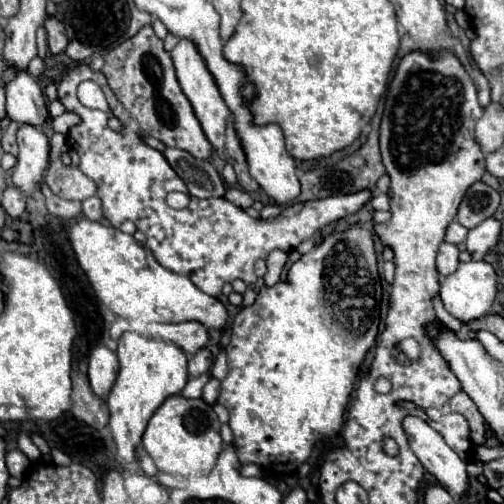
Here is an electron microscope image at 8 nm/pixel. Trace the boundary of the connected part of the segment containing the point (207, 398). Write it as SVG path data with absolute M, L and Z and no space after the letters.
M209 379L209 383L205 385L205 389L203 389L203 401L205 403L209 403L209 405L213 405L215 401L217 401L217 395L219 395L219 381L217 379Z

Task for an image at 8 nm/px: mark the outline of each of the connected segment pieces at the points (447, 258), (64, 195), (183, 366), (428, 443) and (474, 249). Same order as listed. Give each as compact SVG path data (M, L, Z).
M441 243L439 245L439 253L437 253L437 271L443 277L451 275L457 269L457 265L459 265L459 259L457 257L459 257L459 251L457 251L455 245Z
M55 133L51 137L51 165L49 165L47 173L45 173L45 181L51 187L51 191L55 195L59 195L61 199L83 201L83 199L95 195L97 187L77 167L61 163L61 153L65 149L69 149L67 141L65 141L65 135Z
M127 331L119 337L117 357L119 373L107 395L107 407L111 413L109 427L117 443L117 451L125 461L135 459L135 447L141 443L141 435L147 427L147 421L155 409L175 393L181 393L189 375L187 375L187 355L163 339L149 339L137 331Z
M407 415L401 427L421 465L453 495L467 493L469 475L465 461L459 459L459 455L445 443L445 439L433 427L429 427L427 421L415 415Z
M491 217L467 233L465 247L471 253L473 261L481 261L495 247L497 239L499 239L499 221Z

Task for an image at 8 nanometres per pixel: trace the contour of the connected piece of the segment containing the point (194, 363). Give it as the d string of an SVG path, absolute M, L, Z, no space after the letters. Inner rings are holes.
M203 347L195 355L191 355L191 359L189 359L189 375L197 377L203 373L209 373L211 365L213 365L213 355L207 347Z

